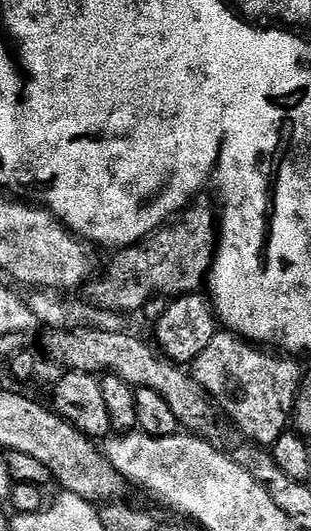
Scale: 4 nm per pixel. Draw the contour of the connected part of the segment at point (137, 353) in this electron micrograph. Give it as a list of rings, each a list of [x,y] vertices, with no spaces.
[[[79,326],[73,330],[69,328],[52,328],[41,333],[41,351],[56,361],[67,372],[83,372],[89,376],[105,374],[128,382],[132,387],[152,390],[160,394],[168,406],[172,406],[172,414],[176,414],[179,425],[191,436],[201,436],[203,440],[218,442],[222,436],[223,417],[213,400],[207,396],[203,388],[194,381],[193,375],[185,367],[171,363],[151,344],[145,344],[138,336],[132,336],[123,330],[111,330],[109,328],[95,328],[93,326]]]

